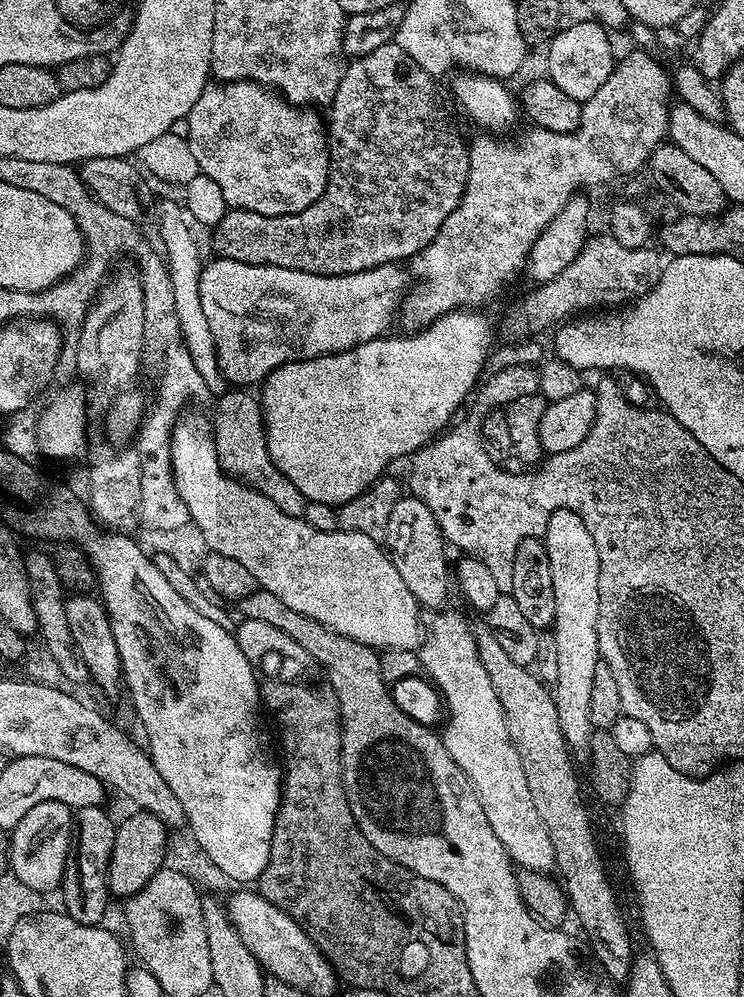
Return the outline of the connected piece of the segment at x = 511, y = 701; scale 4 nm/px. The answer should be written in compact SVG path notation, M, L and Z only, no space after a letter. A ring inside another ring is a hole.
M477 623L474 631L478 654L502 702L514 750L518 750L518 758L522 758L522 770L526 770L526 782L530 785L530 798L534 798L534 807L538 809L538 815L546 825L546 834L550 834L550 843L554 845L555 871L568 893L571 915L574 920L576 916L580 923L579 931L586 937L604 973L613 981L627 981L634 959L632 936L628 933L620 900L608 881L592 820L584 809L584 796L580 793L580 780L576 777L577 765L568 750L566 738L562 738L562 726L558 726L555 695L531 667L508 657L487 623Z

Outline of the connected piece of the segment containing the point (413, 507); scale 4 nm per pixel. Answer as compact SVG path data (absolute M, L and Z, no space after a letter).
M411 494L401 495L394 510L390 512L386 548L398 574L402 574L402 582L406 582L417 604L428 610L436 610L447 605L444 603L448 600L450 560L448 564L448 556L444 553L445 538L440 532L430 506L426 506L426 502L422 502Z

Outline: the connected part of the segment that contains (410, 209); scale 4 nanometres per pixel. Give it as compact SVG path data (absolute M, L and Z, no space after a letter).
M389 42L378 46L378 50L370 50L370 54L357 56L344 69L344 77L338 84L338 90L334 94L330 105L332 117L327 117L326 135L328 137L328 181L324 192L306 210L298 214L286 214L285 216L267 216L266 214L254 214L254 210L242 210L234 208L224 215L222 222L218 222L211 229L212 248L217 257L226 260L237 260L247 264L269 264L270 266L282 266L286 270L302 270L306 274L322 274L323 276L345 276L346 274L358 274L371 268L377 268L383 264L400 264L411 261L422 249L434 242L436 235L442 230L446 218L454 214L459 206L460 199L464 196L468 171L470 170L470 158L468 157L468 144L460 137L456 124L452 121L452 112L444 105L444 96L440 93L437 77L431 76L402 46L395 42Z

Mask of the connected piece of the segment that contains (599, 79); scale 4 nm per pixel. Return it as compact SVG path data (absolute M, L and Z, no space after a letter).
M584 18L581 24L561 27L547 45L550 54L550 64L547 79L558 86L570 98L581 102L589 100L598 94L598 86L610 78L618 63L618 56L612 53L612 40L609 29L597 24L591 18Z

